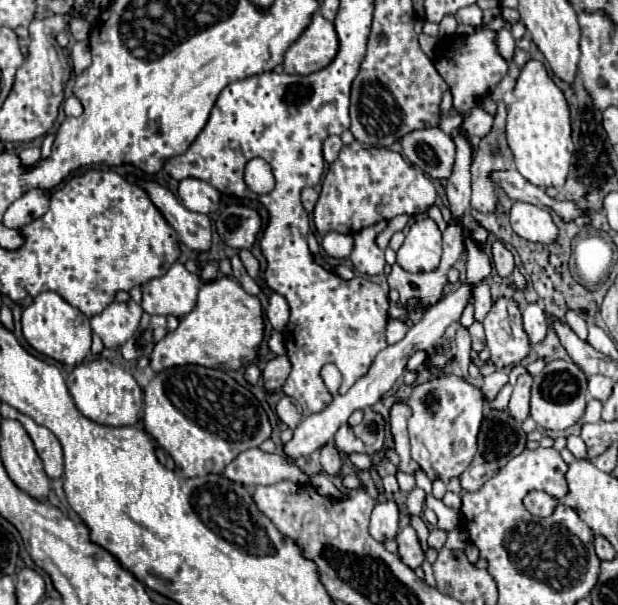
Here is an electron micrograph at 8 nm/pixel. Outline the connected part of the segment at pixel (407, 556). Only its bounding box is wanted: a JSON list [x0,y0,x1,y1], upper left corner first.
[397,526,423,568]

